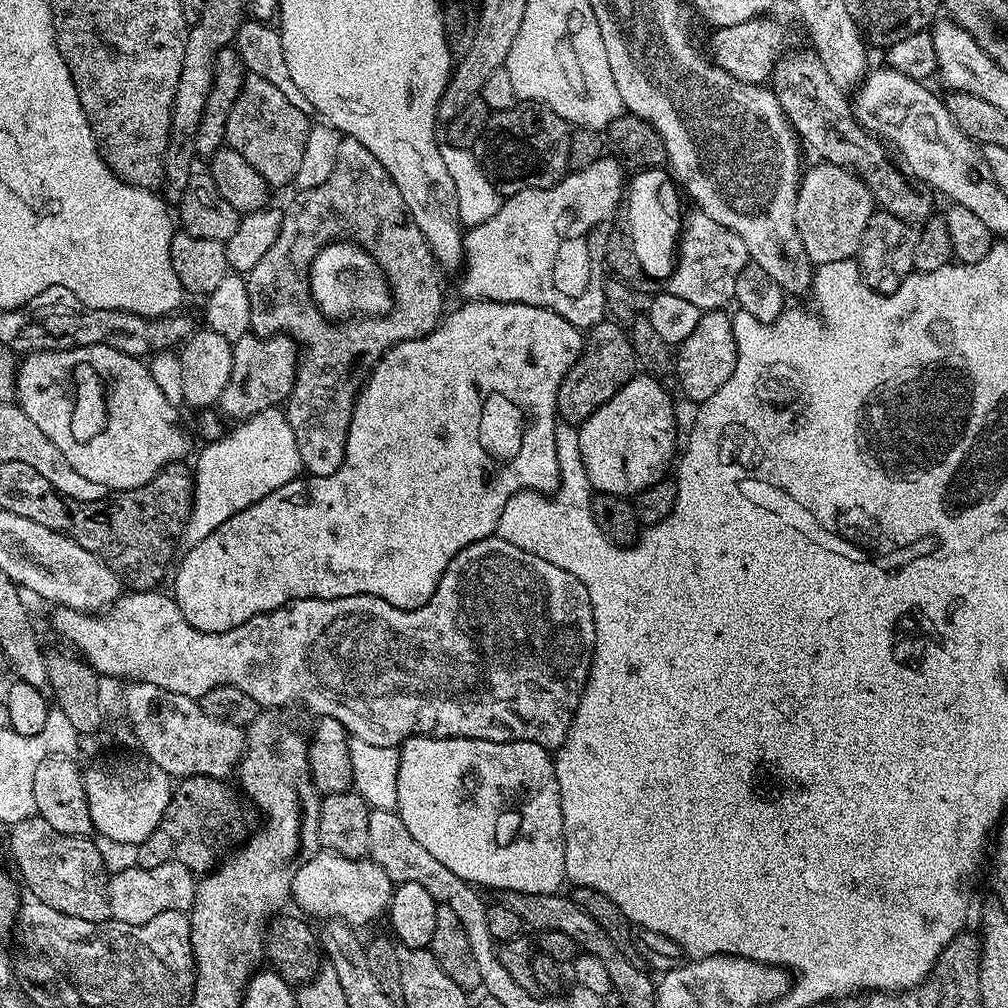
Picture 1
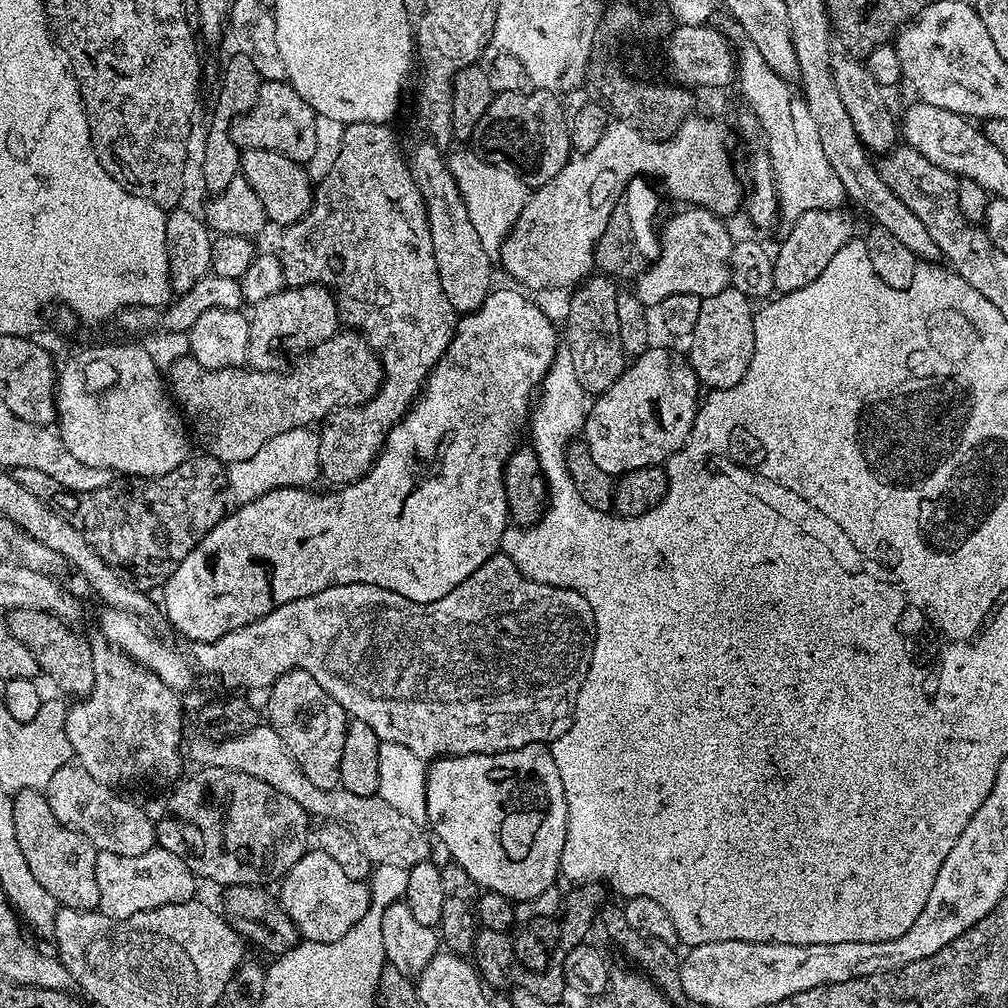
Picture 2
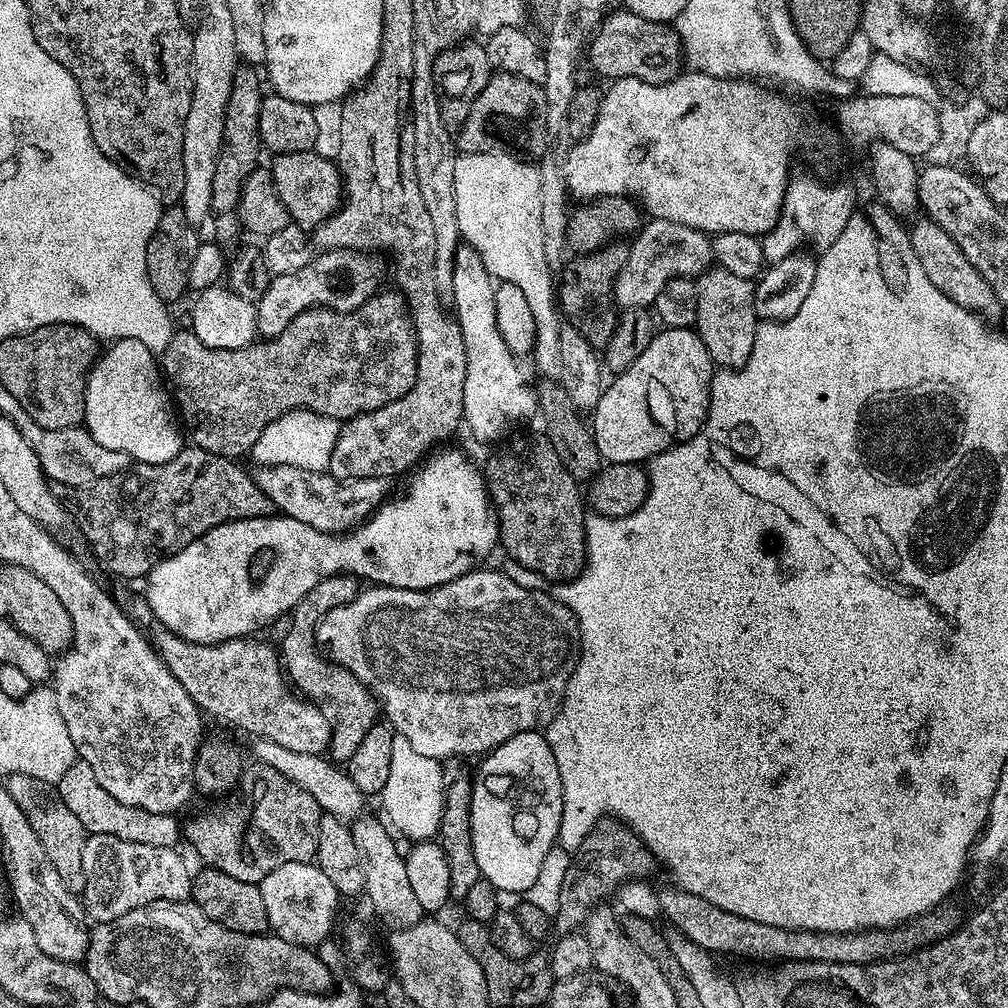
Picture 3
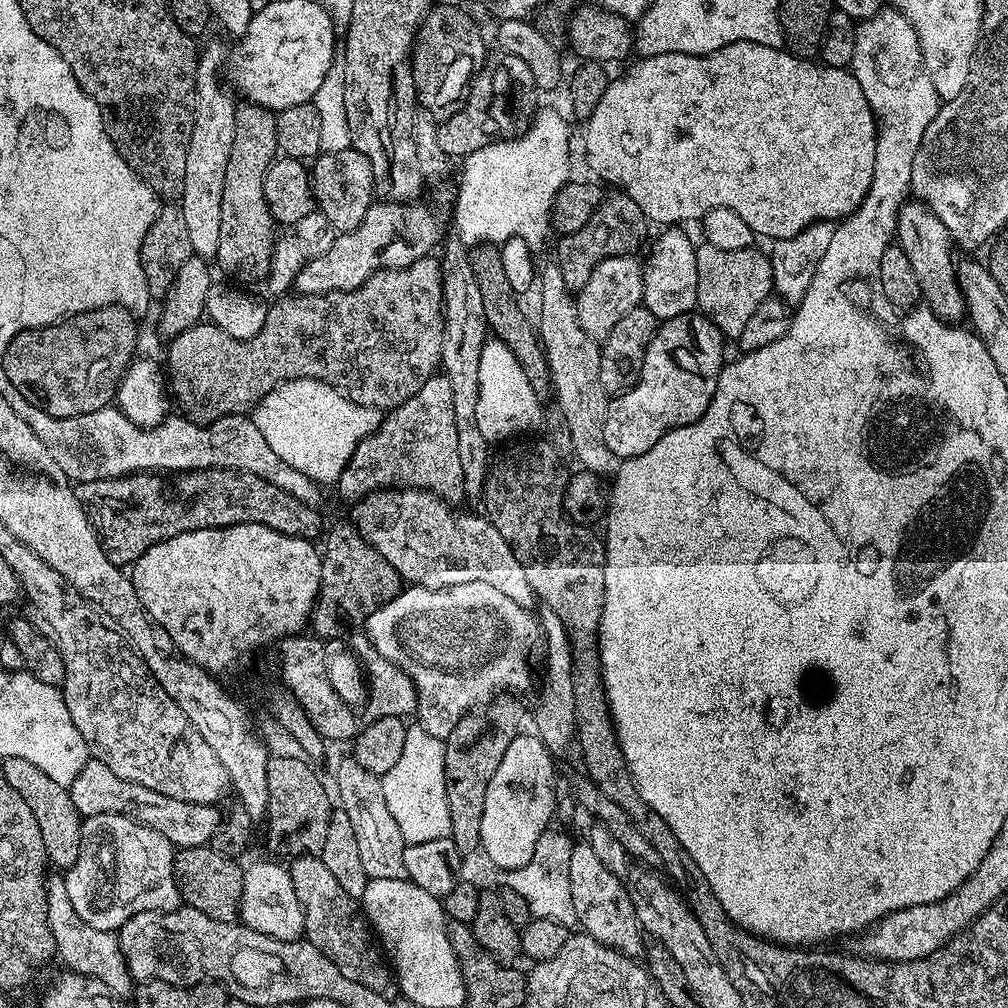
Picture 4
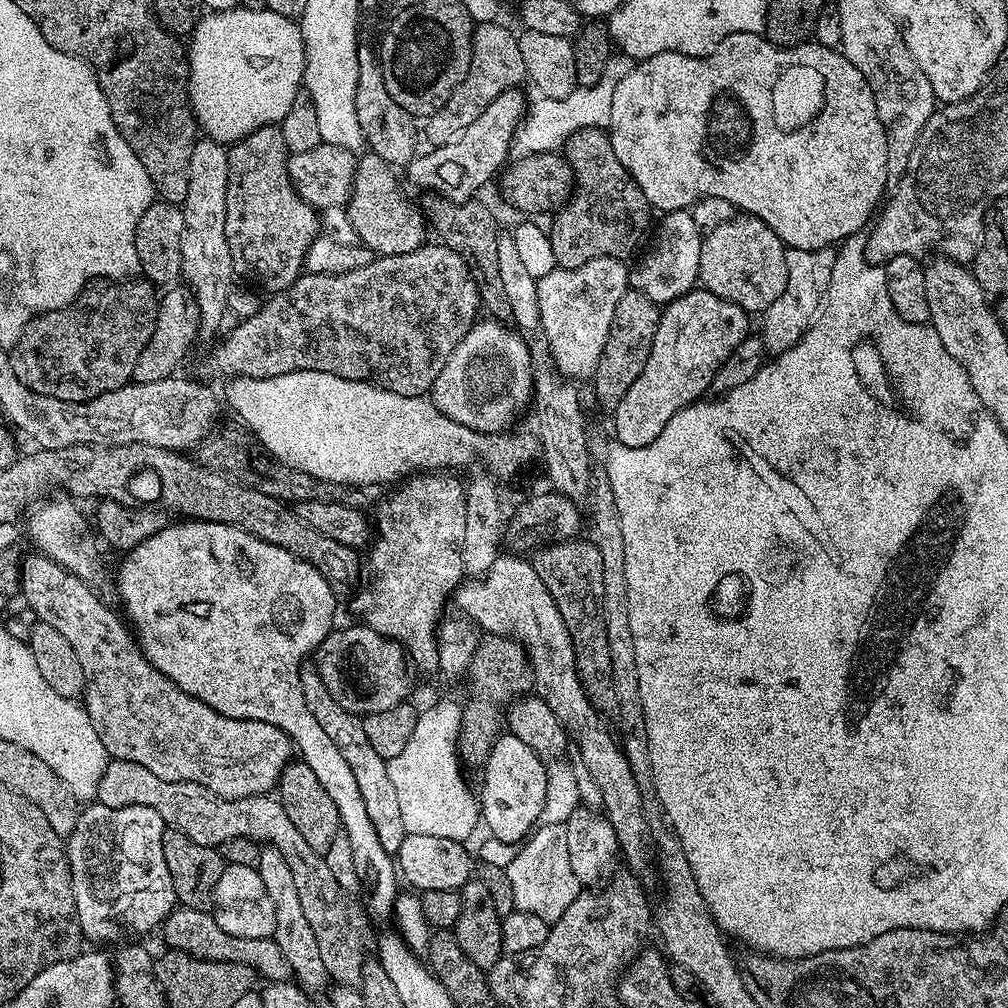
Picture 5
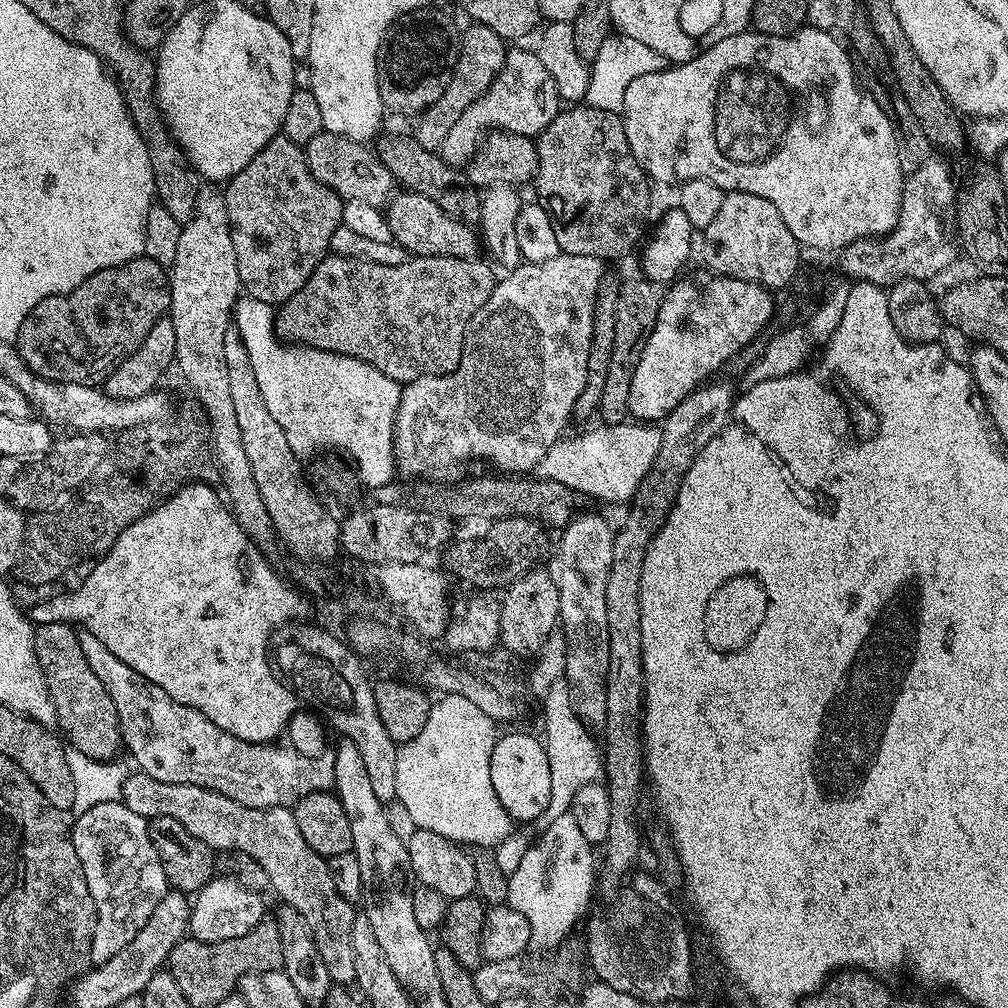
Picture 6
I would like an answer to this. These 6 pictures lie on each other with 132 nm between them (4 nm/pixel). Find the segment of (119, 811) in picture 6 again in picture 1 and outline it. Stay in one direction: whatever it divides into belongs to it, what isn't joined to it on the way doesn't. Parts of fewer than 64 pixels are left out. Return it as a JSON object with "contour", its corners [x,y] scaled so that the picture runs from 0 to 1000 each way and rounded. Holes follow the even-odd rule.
{"contour":[[[158,857],[152,861],[130,859],[120,865],[112,864],[107,874],[107,894],[110,912],[140,917],[157,911],[165,903],[187,905],[192,895],[195,870],[180,857]]]}

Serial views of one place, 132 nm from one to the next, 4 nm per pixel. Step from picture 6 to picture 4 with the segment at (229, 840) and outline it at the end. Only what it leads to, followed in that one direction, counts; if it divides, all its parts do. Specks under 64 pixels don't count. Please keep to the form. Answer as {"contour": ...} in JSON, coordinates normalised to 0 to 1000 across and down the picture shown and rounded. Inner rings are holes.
{"contour":[[[88,752],[85,760],[77,764],[77,772],[73,772],[66,783],[69,792],[73,792],[73,800],[79,805],[80,811],[93,808],[128,810],[157,823],[176,842],[203,840],[220,816],[220,806],[217,806],[214,798],[183,796],[181,792],[157,788],[157,784],[149,784],[149,780],[139,780],[137,776],[117,772],[117,768],[113,768],[113,764],[109,764],[109,760],[100,754]],[[316,849],[293,850],[289,854],[288,864],[292,883],[300,895],[304,932],[315,938],[315,942],[319,942],[319,946],[323,946],[323,950],[327,950],[327,954],[343,966],[343,970],[359,978],[367,978],[367,982],[372,984],[381,984],[385,970],[387,974],[387,960],[367,924],[354,890],[343,887],[343,883],[335,879],[331,867],[323,863]]]}

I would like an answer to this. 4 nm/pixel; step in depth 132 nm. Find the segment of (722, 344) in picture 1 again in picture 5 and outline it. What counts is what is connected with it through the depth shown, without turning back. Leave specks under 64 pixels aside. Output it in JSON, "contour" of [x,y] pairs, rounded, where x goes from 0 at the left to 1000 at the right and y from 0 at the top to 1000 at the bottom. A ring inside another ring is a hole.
{"contour":[[[731,212],[724,220],[709,226],[697,235],[693,285],[700,287],[704,292],[712,292],[712,296],[720,296],[720,300],[728,300],[736,304],[743,312],[757,311],[759,306],[766,303],[768,296],[772,296],[772,292],[780,288],[782,273],[780,272],[779,245],[772,236],[772,232],[768,232],[768,228],[760,224],[760,220],[756,220],[750,214]]]}

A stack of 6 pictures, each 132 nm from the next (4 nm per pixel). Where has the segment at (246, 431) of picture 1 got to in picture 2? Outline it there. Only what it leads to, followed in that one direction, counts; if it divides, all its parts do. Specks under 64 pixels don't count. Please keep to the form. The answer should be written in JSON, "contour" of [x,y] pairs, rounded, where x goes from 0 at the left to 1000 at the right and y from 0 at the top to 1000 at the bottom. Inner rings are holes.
{"contour":[[[309,424],[284,427],[284,431],[276,431],[272,435],[268,435],[268,438],[264,438],[264,442],[260,442],[260,446],[256,446],[256,450],[252,450],[252,454],[244,454],[240,458],[225,461],[224,488],[229,499],[234,502],[246,500],[252,494],[273,484],[301,484],[313,481],[310,479],[318,475],[317,459],[315,458],[316,438],[316,432]]]}

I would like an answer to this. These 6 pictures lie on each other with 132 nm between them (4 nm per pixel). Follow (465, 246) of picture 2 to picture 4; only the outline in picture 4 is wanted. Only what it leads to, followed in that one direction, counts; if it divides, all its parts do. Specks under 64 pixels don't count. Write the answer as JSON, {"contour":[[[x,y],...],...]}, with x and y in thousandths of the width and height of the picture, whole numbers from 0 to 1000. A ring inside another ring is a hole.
{"contour":[[[482,336],[474,366],[473,419],[478,433],[485,438],[504,438],[517,431],[527,430],[524,429],[527,425],[532,425],[539,419],[540,404],[534,391],[530,391],[530,386],[526,384],[526,379],[522,379],[522,371],[518,363],[514,363],[514,355],[510,355],[510,351],[502,347],[497,337]]]}

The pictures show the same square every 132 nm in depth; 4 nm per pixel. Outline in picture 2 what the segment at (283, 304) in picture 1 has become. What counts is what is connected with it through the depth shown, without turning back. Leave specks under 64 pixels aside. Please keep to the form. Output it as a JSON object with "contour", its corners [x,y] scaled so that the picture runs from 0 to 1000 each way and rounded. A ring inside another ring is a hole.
{"contour":[[[355,121],[354,123],[346,123],[342,126],[339,133],[339,149],[332,159],[331,165],[327,168],[327,173],[323,173],[323,177],[319,177],[313,184],[312,201],[309,208],[296,220],[285,223],[279,229],[282,231],[278,234],[278,246],[276,245],[278,263],[282,269],[283,283],[298,286],[301,282],[326,284],[325,282],[333,281],[337,285],[333,290],[333,302],[337,305],[337,310],[341,313],[342,319],[345,320],[342,322],[346,326],[356,327],[362,334],[370,335],[369,333],[373,333],[371,341],[375,346],[377,360],[381,367],[381,378],[377,380],[377,386],[371,391],[371,395],[367,395],[363,400],[356,401],[355,403],[332,405],[327,412],[321,414],[319,420],[316,422],[315,458],[317,459],[317,470],[322,477],[325,475],[329,479],[326,481],[329,482],[350,480],[352,476],[358,476],[369,465],[373,451],[381,444],[386,427],[405,410],[406,405],[409,404],[411,398],[416,394],[417,386],[421,384],[421,378],[424,377],[426,369],[428,369],[430,363],[435,360],[440,348],[446,343],[448,330],[452,327],[454,316],[452,307],[446,304],[446,296],[442,296],[442,288],[438,288],[438,276],[435,276],[435,260],[431,256],[431,244],[427,240],[425,209],[421,197],[409,176],[406,160],[403,158],[402,152],[401,155],[397,152],[397,143],[393,140],[393,135],[387,128],[388,126],[385,123],[368,123],[367,121]],[[353,270],[365,270],[357,278],[358,284],[363,289],[369,290],[366,292],[365,298],[361,298],[359,291],[352,290]]]}

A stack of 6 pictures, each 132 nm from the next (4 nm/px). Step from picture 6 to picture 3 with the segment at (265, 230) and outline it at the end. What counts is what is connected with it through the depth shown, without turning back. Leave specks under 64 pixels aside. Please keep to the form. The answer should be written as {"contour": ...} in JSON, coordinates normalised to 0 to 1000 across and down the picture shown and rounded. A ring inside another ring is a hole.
{"contour":[[[239,63],[232,69],[232,85],[228,89],[228,101],[224,101],[224,117],[222,118],[222,140],[218,146],[218,156],[212,165],[212,192],[210,193],[210,209],[212,211],[212,219],[214,218],[214,234],[213,237],[218,240],[222,238],[230,238],[234,233],[239,233],[240,223],[236,213],[238,205],[238,193],[240,192],[240,185],[244,181],[244,177],[259,162],[258,151],[260,152],[260,144],[258,141],[258,130],[256,129],[256,113],[260,109],[260,101],[264,94],[263,88],[258,88],[258,79],[260,83],[260,75],[258,75],[253,66],[248,63]]]}

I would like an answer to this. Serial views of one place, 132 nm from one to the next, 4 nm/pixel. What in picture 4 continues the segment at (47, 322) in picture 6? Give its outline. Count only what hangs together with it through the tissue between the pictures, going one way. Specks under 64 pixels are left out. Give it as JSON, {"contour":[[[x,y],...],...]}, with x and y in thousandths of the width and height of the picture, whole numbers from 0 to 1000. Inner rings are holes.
{"contour":[[[110,302],[104,306],[94,306],[88,310],[78,310],[59,317],[56,321],[47,321],[41,325],[27,325],[8,341],[3,342],[2,359],[6,363],[6,375],[22,387],[34,403],[46,407],[46,411],[58,415],[73,415],[77,411],[89,411],[101,407],[112,400],[113,390],[131,360],[135,349],[135,321],[132,311]]]}

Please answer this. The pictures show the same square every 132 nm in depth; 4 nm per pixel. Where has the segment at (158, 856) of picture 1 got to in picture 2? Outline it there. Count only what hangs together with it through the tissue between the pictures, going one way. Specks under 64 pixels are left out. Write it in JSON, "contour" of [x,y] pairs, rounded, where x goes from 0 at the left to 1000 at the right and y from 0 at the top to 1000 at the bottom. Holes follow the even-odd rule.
{"contour":[[[199,761],[190,771],[180,773],[170,783],[167,795],[163,798],[163,807],[154,814],[155,835],[158,840],[177,847],[181,855],[199,874],[211,873],[217,879],[228,877],[261,878],[262,873],[273,874],[287,865],[307,844],[306,816],[308,811],[292,792],[276,788],[272,780],[264,780],[260,772],[240,768],[227,762]]]}

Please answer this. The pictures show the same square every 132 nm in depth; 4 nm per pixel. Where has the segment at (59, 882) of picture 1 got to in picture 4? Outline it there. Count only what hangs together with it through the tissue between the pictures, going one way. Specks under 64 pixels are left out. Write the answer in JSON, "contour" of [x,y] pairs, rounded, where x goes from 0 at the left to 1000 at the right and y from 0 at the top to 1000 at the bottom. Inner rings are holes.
{"contour":[[[7,752],[3,755],[2,768],[18,788],[22,788],[26,800],[34,804],[34,813],[38,814],[38,823],[42,823],[42,835],[48,848],[48,856],[53,862],[66,863],[77,855],[79,842],[79,819],[81,811],[79,805],[73,800],[73,792],[69,792],[64,779],[54,776],[44,765],[38,764],[26,752]]]}

